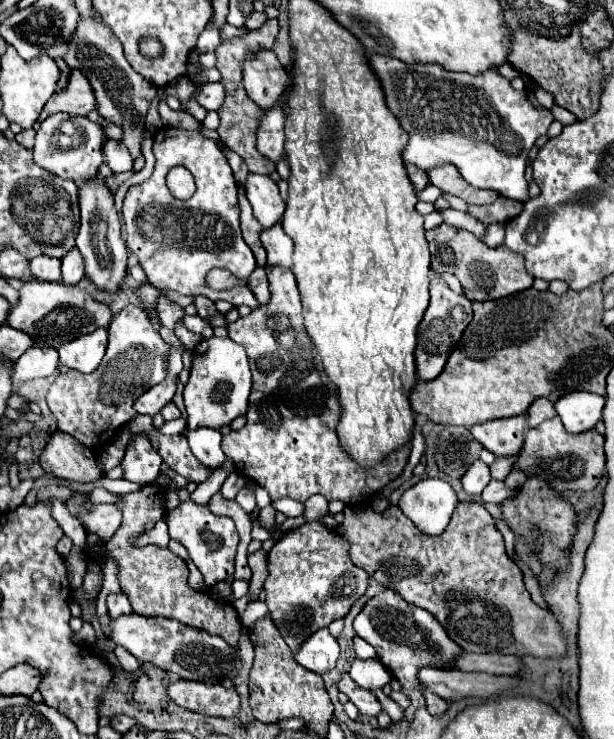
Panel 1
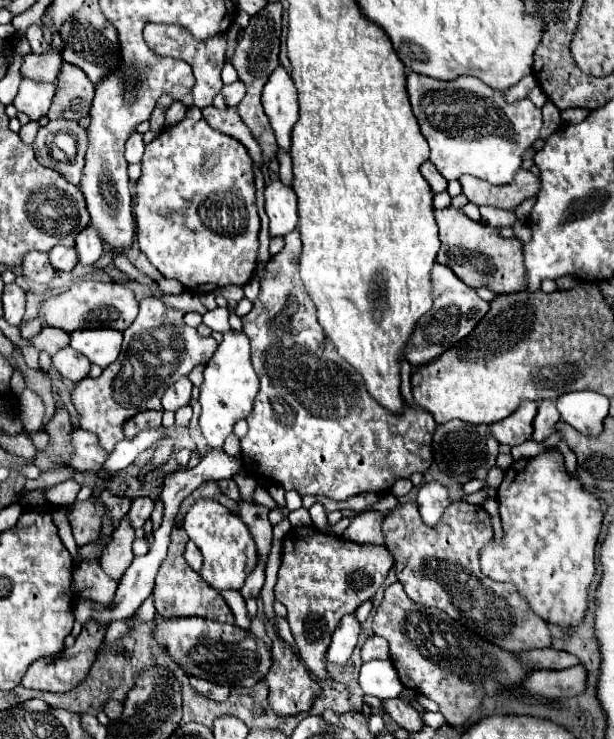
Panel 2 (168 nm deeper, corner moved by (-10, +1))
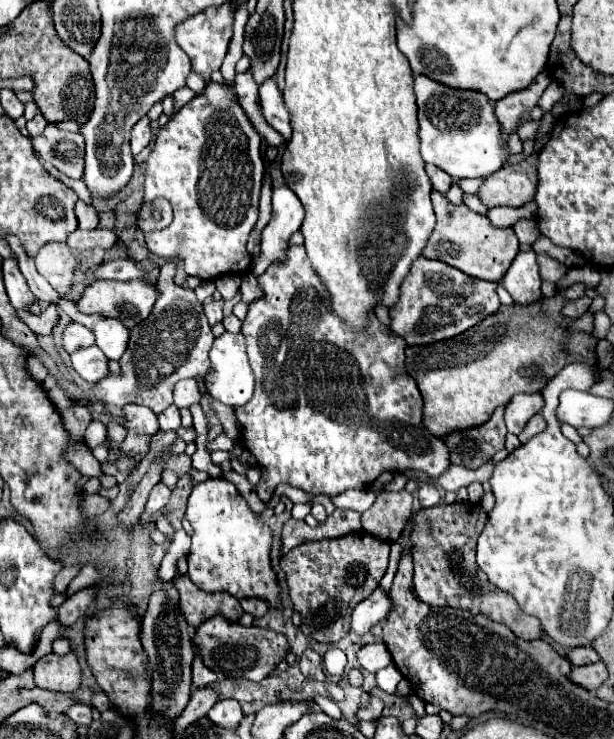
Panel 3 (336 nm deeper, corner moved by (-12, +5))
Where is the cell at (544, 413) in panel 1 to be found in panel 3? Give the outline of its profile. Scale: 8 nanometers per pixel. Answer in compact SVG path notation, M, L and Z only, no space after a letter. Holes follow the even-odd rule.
M538 413L538 415L534 415L534 417L526 423L526 427L522 429L522 433L518 435L520 443L526 443L526 441L528 441L528 439L532 439L534 435L542 433L542 431L544 431L544 427L546 427L546 421L542 419L542 415L540 415L540 413Z

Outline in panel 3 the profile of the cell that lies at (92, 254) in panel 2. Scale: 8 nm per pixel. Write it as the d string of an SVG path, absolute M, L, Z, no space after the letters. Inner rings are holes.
M78 199L76 205L74 205L74 213L78 217L78 227L80 229L86 229L86 231L96 229L96 225L98 225L98 213L96 213L96 209L92 205L88 205L82 199Z

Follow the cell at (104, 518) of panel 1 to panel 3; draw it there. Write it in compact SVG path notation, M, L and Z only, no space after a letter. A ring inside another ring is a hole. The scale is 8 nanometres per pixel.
M158 483L158 485L152 489L152 493L150 493L150 499L148 499L148 503L146 503L146 509L144 509L144 515L142 515L142 517L148 519L154 511L160 511L160 509L168 503L170 493L172 493L170 487L166 487L164 483Z

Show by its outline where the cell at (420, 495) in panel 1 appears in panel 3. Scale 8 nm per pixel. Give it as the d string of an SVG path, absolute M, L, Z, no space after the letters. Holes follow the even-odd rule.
M424 483L424 485L420 485L418 501L420 501L420 507L424 507L424 509L434 507L434 505L438 505L438 501L440 501L440 493L438 493L438 489L436 489L434 485Z

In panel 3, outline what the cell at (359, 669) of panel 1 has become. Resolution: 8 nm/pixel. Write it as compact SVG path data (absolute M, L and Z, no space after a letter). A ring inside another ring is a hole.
M388 665L388 667L384 667L384 669L380 669L378 673L376 673L376 681L378 681L378 687L380 689L384 689L386 693L390 693L390 695L396 695L396 697L400 697L402 701L408 701L408 697L404 695L398 695L398 691L396 691L396 685L400 683L400 679L402 679L402 675L400 675L400 671L396 669L396 665Z

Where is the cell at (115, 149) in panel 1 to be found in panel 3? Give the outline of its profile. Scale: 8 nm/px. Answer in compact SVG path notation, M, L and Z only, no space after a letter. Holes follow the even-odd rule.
M142 117L134 127L132 127L132 155L138 155L148 143L152 141L152 127L150 119Z

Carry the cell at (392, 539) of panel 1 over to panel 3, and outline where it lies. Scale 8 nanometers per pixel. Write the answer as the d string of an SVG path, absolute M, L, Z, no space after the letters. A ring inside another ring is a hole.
M466 501L466 505L436 505L432 509L422 509L416 519L416 527L412 533L412 559L414 559L414 591L416 595L436 607L460 607L474 615L482 613L492 621L506 623L512 633L520 639L540 639L542 627L540 621L532 615L526 615L516 599L498 589L488 581L484 571L476 565L476 539L486 525L488 515L478 503ZM450 551L462 551L464 561L460 565L452 565L448 559Z

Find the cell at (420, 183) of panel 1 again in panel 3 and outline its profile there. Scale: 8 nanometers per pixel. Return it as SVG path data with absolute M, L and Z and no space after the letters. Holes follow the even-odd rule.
M426 165L426 171L428 171L428 177L432 181L432 187L436 191L440 191L440 193L446 193L448 187L452 185L452 177L446 171L442 171L442 169L434 167L434 165Z

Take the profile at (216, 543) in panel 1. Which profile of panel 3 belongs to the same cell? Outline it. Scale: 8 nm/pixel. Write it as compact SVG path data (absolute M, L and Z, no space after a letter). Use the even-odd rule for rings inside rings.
M224 477L208 479L192 489L192 495L188 499L186 517L194 527L192 535L192 549L188 553L188 577L194 585L198 585L204 591L226 591L238 599L244 597L258 597L266 601L274 609L282 609L282 597L280 587L276 583L276 575L270 561L270 549L272 549L272 529L250 511L246 499L238 493L238 489L226 481Z

